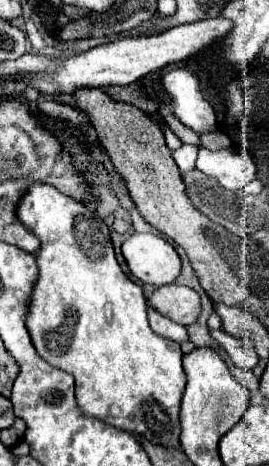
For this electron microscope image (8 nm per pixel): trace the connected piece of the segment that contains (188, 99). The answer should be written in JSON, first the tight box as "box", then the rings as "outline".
{"box":[162,68,216,134],"outline":[[[186,68],[168,70],[162,76],[162,86],[172,100],[174,116],[198,134],[216,130],[214,108],[202,94],[200,80]]]}

